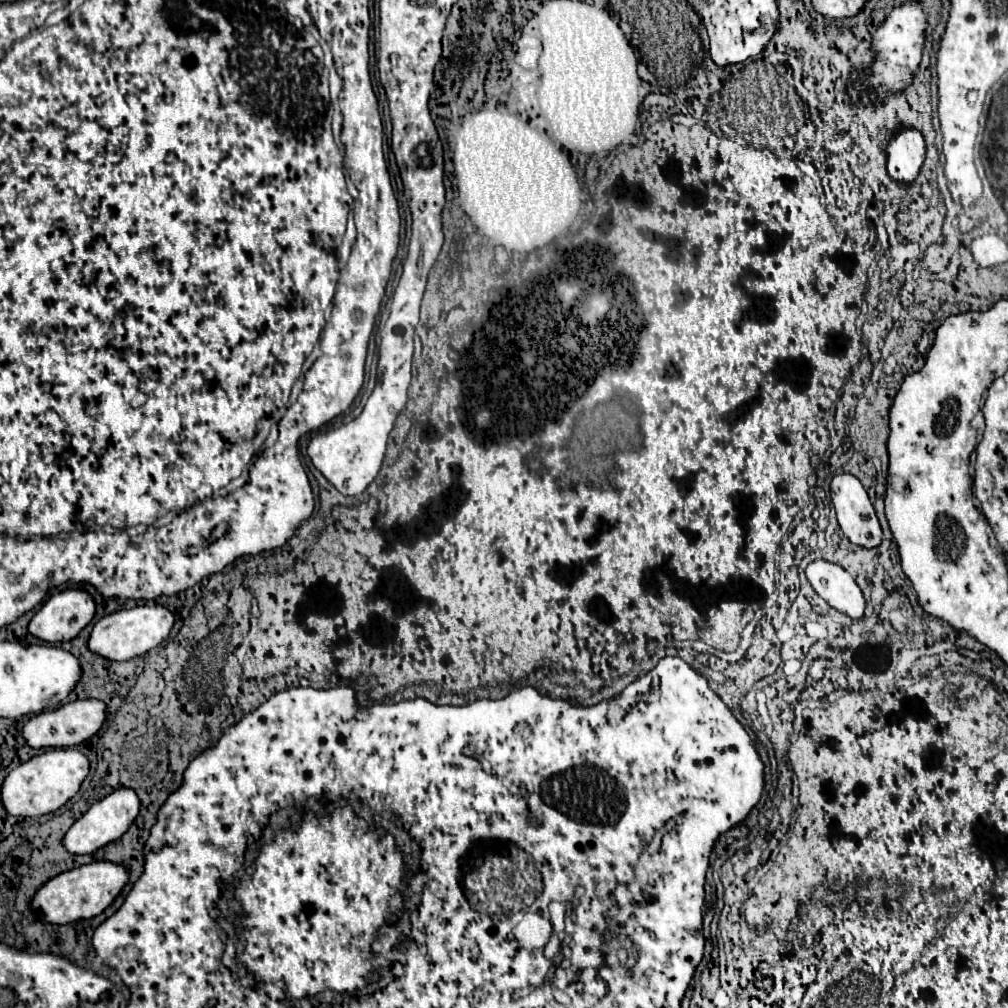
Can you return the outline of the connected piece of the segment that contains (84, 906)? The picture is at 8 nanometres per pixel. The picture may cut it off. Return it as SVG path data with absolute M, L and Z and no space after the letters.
M99 860L93 864L85 864L79 868L73 868L69 872L63 872L55 878L51 878L33 898L31 908L45 918L49 924L69 924L77 920L87 920L93 916L99 916L107 906L113 904L113 900L121 894L123 886L129 880L127 866Z

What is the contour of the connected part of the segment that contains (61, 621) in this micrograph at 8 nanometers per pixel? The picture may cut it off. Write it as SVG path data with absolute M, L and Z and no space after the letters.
M69 588L53 594L31 618L29 632L45 642L75 638L95 616L95 600L87 590Z

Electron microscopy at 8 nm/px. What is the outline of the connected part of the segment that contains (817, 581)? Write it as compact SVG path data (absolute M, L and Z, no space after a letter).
M815 560L805 570L813 590L837 612L859 620L865 616L865 598L855 580L837 564Z

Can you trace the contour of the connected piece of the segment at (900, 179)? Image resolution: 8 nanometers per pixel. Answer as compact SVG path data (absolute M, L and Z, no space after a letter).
M903 128L887 142L887 170L891 180L901 186L911 186L925 162L925 140L921 132Z

